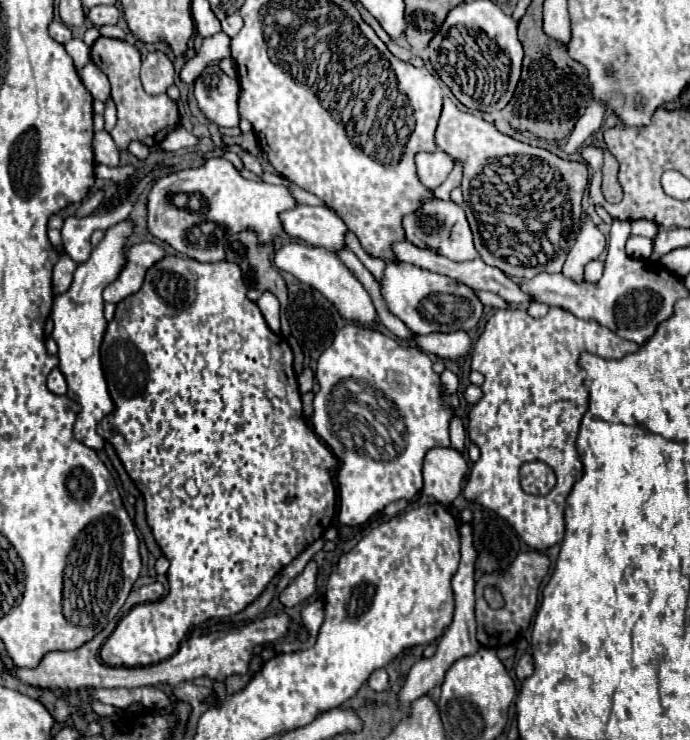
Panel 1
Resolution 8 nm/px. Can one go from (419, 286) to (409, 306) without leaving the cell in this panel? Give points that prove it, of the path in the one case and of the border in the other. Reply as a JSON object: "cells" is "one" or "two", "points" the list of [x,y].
{"cells":"one","points":[[415,296]]}

